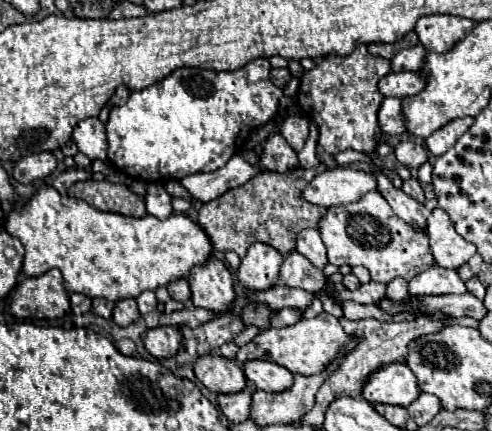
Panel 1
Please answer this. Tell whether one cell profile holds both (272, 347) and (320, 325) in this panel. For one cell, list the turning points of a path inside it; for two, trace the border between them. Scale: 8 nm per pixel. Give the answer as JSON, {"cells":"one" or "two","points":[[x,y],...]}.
{"cells":"one","points":[[297,345]]}

